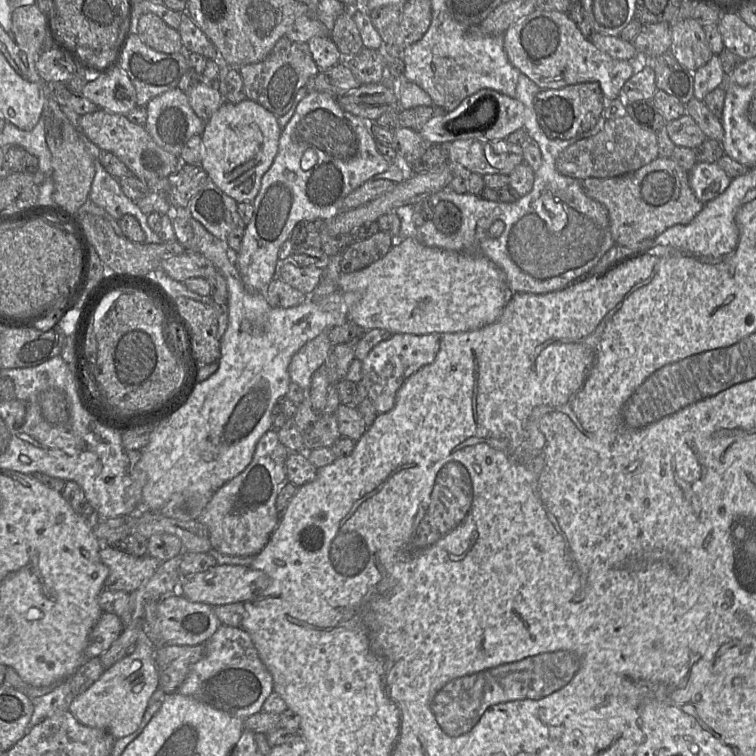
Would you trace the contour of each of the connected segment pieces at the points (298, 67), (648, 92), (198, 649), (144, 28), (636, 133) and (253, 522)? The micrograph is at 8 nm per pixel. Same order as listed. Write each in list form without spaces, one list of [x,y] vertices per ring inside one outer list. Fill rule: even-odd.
[[[286,37],[276,42],[264,60],[239,68],[246,98],[260,104],[276,117],[288,112],[298,90],[305,87],[319,71],[307,43],[296,42]]]
[[[652,63],[640,64],[623,85],[619,99],[626,106],[628,102],[652,99],[657,90]]]
[[[204,643],[163,645],[155,649],[154,661],[159,673],[158,688],[166,695],[174,693],[185,680],[193,664],[205,655]]]
[[[153,13],[139,16],[136,34],[144,44],[160,53],[184,52],[179,31]]]
[[[627,114],[606,120],[602,130],[564,149],[555,162],[556,170],[578,180],[613,178],[634,172],[659,157],[657,132],[643,129]]]
[[[268,430],[258,440],[248,466],[214,492],[197,519],[207,527],[214,550],[231,556],[255,556],[265,547],[281,515],[276,500],[287,481],[285,462],[289,453],[279,441],[277,430]]]

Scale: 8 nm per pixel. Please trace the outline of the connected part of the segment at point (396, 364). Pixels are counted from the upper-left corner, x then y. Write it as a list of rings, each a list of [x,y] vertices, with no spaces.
[[[394,333],[388,339],[379,342],[362,360],[361,382],[379,414],[386,413],[394,407],[399,388],[410,376],[435,360],[440,349],[440,339],[441,335],[436,333]]]

